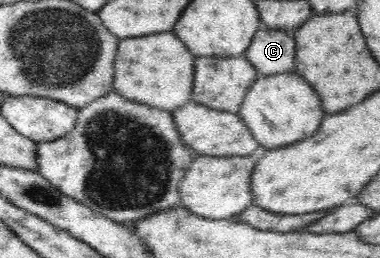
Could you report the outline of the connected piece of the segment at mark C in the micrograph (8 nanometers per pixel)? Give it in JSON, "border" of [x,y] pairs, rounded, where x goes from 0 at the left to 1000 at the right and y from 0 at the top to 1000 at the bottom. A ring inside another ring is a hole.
{"border":[[[687,101],[655,178],[642,213],[684,295],[771,275],[779,178],[768,124]]]}

